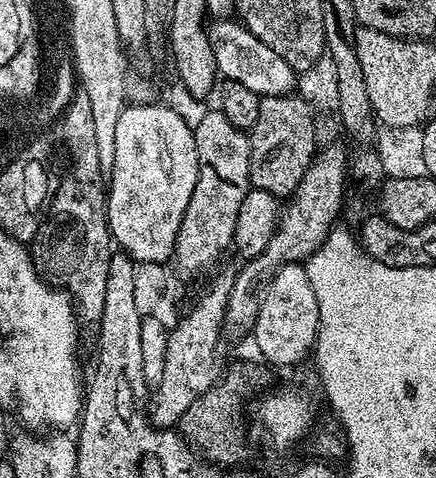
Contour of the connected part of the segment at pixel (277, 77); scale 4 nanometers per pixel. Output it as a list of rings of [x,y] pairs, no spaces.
[[[222,17],[214,21],[214,24],[209,24],[208,32],[218,74],[223,80],[240,82],[259,96],[289,95],[295,90],[296,73],[290,68],[288,61],[284,61],[280,53],[268,49],[268,45],[264,45],[264,41],[260,41],[260,37],[252,34],[241,22]]]

